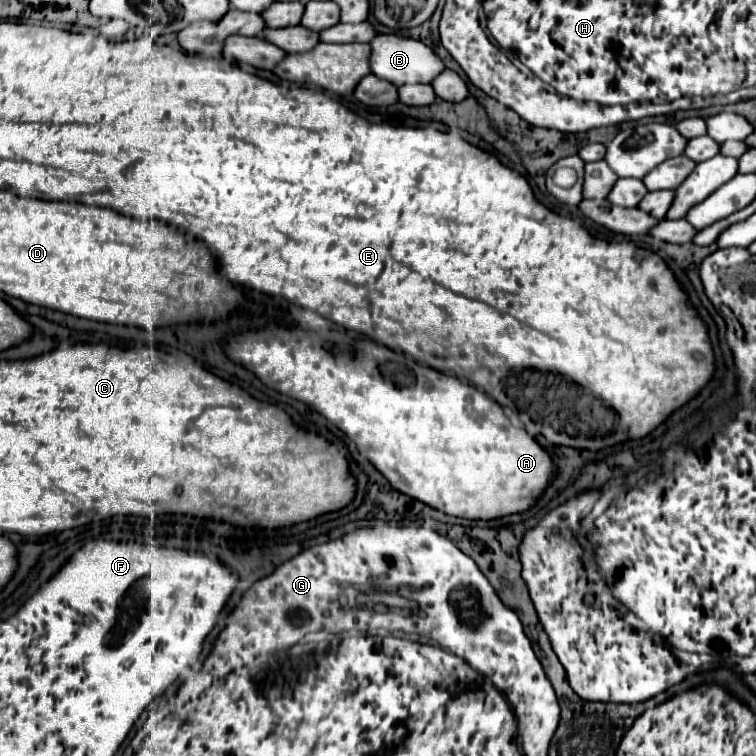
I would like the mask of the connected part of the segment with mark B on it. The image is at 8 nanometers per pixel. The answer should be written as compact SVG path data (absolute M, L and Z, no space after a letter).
M376 35L370 41L370 71L376 73L376 77L386 79L394 85L430 83L436 75L440 75L444 71L444 63L422 41L398 37L398 35Z

